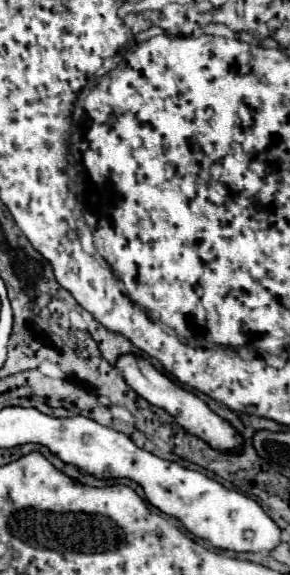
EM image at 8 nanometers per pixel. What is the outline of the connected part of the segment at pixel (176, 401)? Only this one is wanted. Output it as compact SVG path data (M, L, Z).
M123 355L117 361L117 369L123 373L131 389L135 389L151 405L169 411L169 415L173 415L173 419L177 419L177 423L181 423L185 431L189 431L191 435L197 435L199 439L205 439L205 443L209 443L211 447L217 447L217 451L237 451L237 443L241 443L241 439L237 439L237 429L229 421L221 419L217 413L213 413L207 407L207 403L201 401L197 395L181 389L171 379L167 379L163 373L159 373L147 359Z

